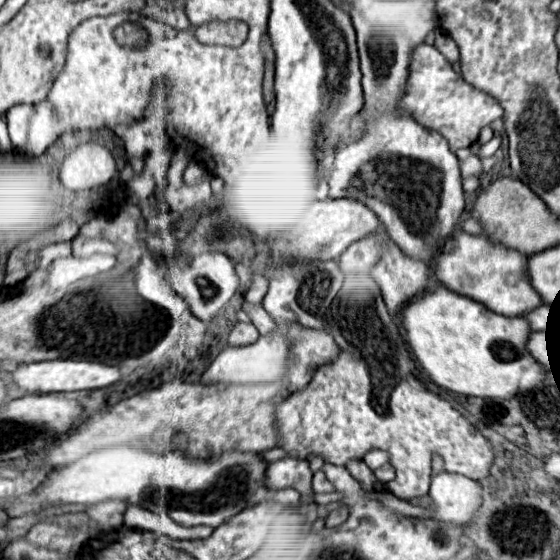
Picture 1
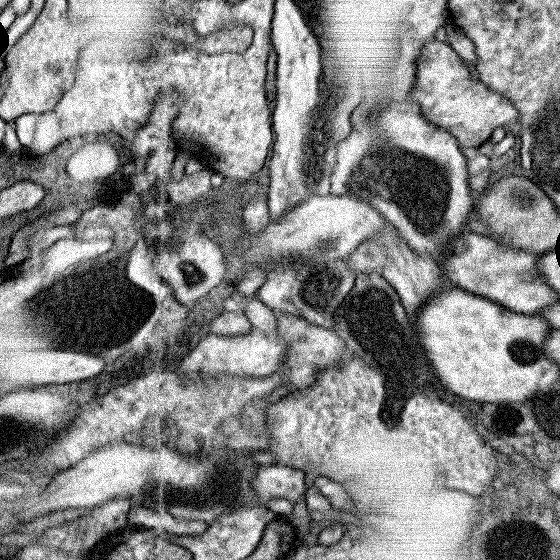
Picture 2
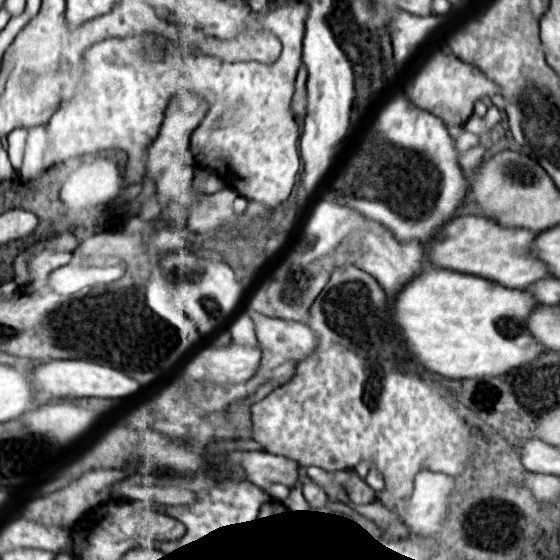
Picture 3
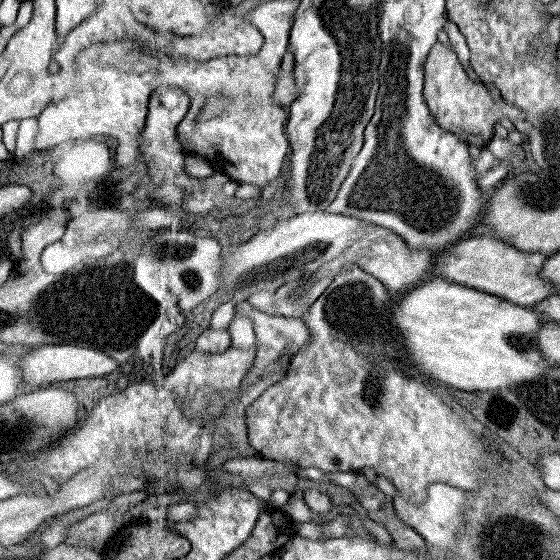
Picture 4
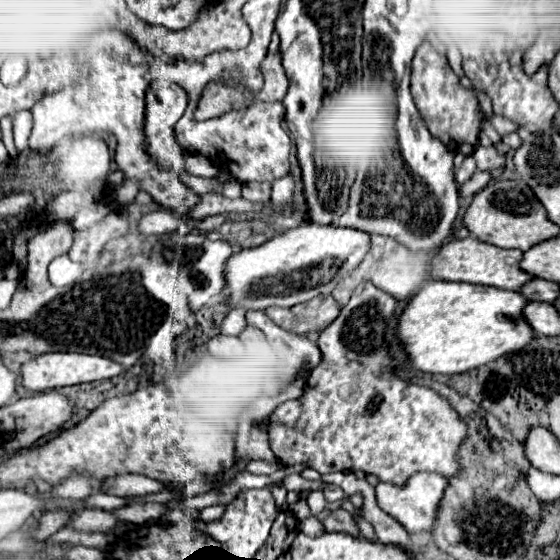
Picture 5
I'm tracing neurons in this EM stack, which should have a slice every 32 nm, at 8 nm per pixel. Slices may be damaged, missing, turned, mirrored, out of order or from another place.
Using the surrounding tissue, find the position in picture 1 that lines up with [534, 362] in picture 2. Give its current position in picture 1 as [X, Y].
[514, 361]

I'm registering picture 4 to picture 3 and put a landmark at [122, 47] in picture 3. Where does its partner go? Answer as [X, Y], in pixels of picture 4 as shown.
[105, 50]

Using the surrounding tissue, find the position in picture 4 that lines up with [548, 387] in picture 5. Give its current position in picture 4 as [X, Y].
[554, 416]

